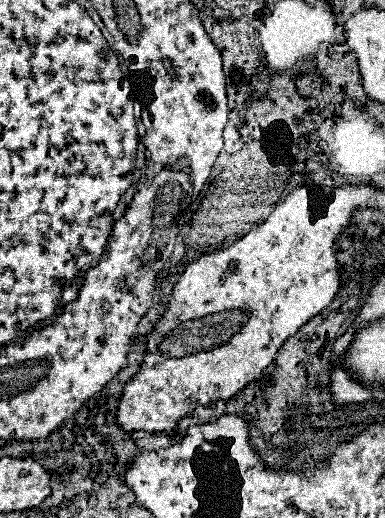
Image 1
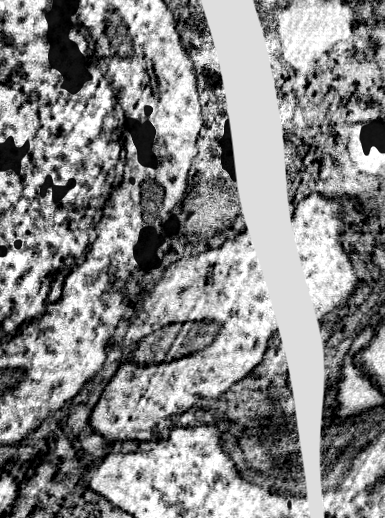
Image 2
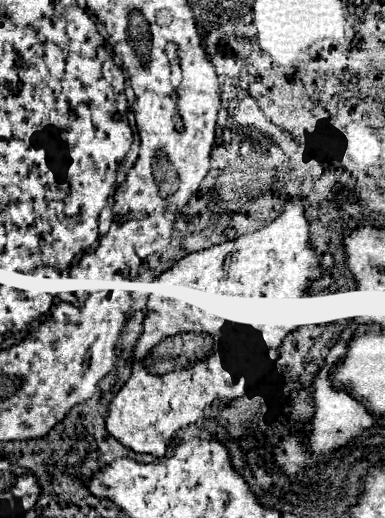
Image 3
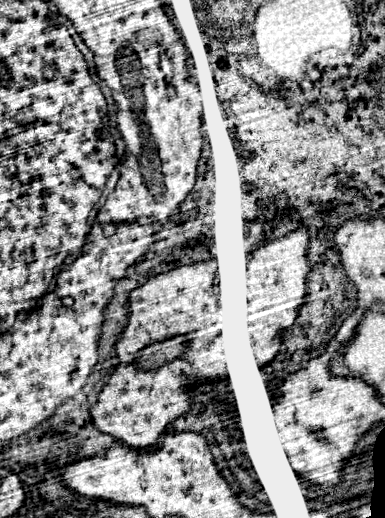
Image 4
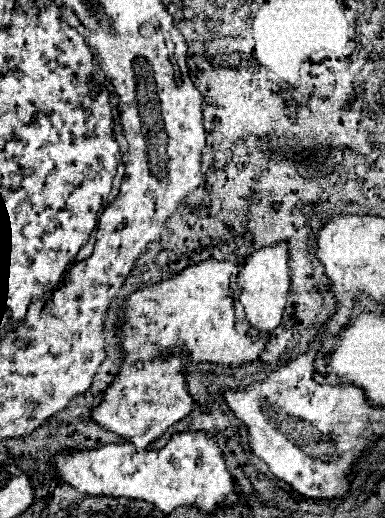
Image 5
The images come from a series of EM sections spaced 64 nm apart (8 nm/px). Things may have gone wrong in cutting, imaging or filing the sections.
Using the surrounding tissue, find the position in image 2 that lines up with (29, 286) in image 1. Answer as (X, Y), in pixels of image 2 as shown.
(19, 288)

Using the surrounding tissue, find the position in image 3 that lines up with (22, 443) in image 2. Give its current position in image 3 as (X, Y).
(46, 441)

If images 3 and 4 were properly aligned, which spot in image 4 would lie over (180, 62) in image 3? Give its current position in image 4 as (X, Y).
(171, 80)

